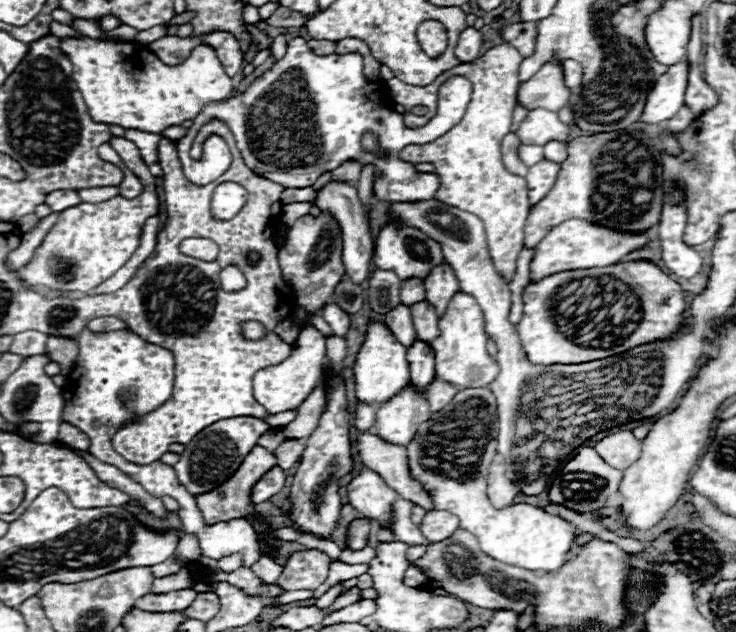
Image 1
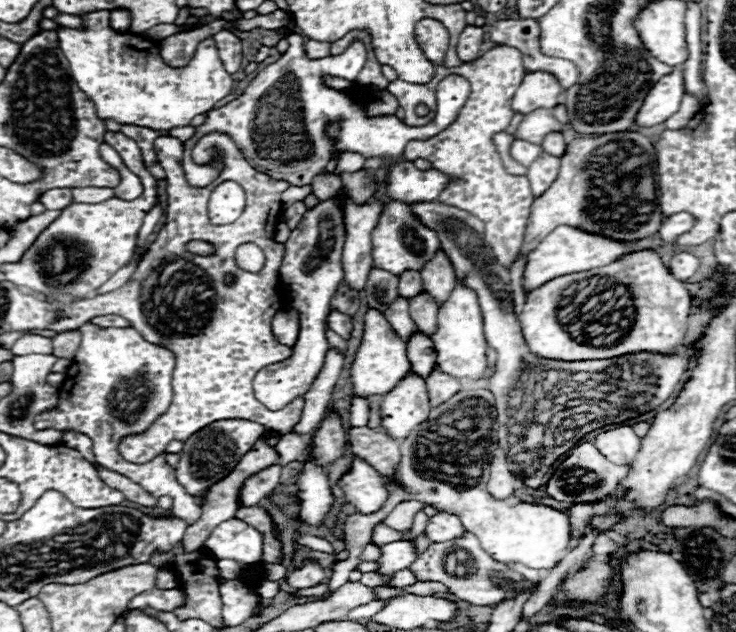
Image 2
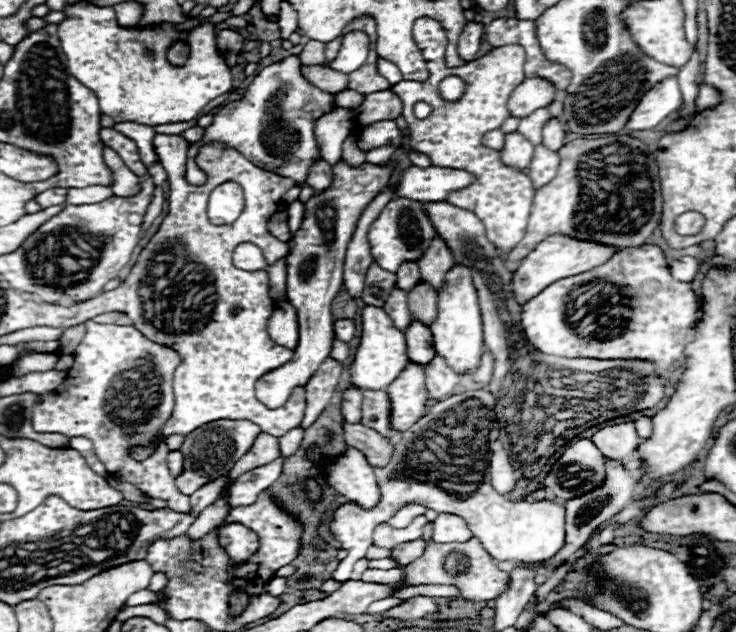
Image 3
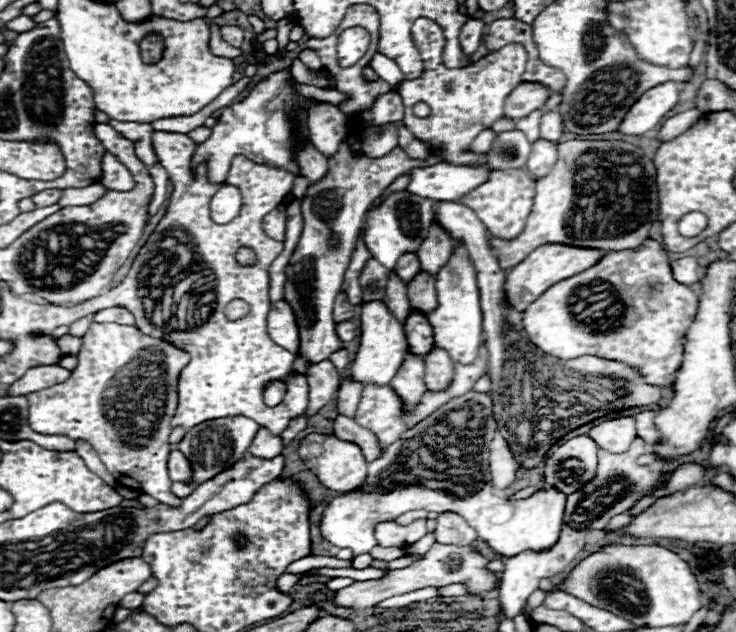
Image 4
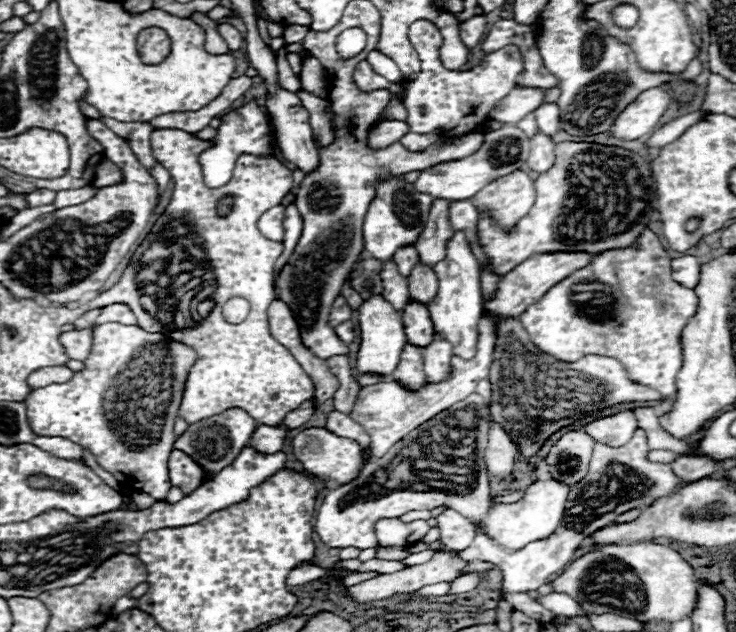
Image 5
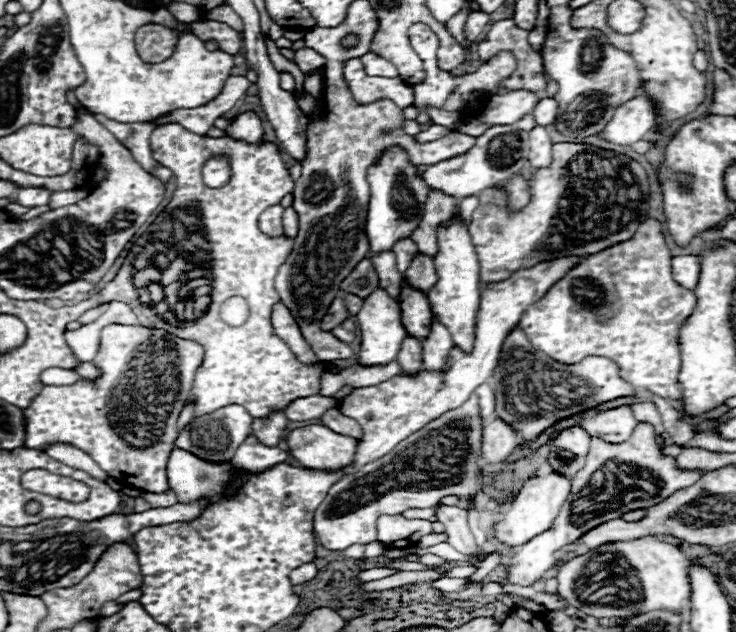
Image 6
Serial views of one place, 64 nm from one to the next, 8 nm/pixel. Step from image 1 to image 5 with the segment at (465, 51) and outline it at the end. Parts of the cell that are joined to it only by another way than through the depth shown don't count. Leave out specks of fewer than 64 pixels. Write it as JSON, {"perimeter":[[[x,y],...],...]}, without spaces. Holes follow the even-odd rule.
{"perimeter":[[[472,16],[468,18],[466,22],[462,22],[460,26],[460,38],[462,38],[462,44],[472,50],[474,46],[480,44],[482,36],[484,36],[484,30],[486,30],[486,16]]]}

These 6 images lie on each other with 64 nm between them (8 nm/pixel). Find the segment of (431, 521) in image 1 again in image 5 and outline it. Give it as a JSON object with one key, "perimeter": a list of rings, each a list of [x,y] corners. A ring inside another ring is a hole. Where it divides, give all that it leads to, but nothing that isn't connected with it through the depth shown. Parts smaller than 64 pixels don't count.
{"perimeter":[[[444,510],[438,516],[440,542],[452,550],[464,550],[476,536],[476,528],[456,510]]]}

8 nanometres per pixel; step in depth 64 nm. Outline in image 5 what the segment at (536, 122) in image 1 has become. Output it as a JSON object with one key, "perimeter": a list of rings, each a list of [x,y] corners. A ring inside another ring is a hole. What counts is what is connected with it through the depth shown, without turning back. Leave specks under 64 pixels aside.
{"perimeter":[[[528,114],[526,118],[522,118],[516,126],[518,126],[528,138],[532,138],[532,136],[538,132],[538,126],[536,126],[536,118],[534,118],[534,114]]]}

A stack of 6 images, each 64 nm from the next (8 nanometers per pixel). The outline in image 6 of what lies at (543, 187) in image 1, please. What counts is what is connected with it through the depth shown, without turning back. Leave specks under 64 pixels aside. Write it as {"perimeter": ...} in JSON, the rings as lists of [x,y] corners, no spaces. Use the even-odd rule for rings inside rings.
{"perimeter":[[[536,126],[530,132],[530,164],[534,168],[546,168],[552,162],[552,140],[550,132],[542,126]]]}

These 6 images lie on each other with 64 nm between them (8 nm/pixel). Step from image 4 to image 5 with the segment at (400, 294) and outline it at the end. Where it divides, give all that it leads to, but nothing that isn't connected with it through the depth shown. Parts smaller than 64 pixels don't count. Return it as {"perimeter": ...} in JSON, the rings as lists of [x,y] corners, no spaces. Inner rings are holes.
{"perimeter":[[[392,260],[382,264],[382,284],[384,284],[382,296],[394,306],[394,310],[402,312],[406,308],[406,302],[410,302],[408,282],[406,278],[402,278],[402,274],[398,274],[398,268]]]}

